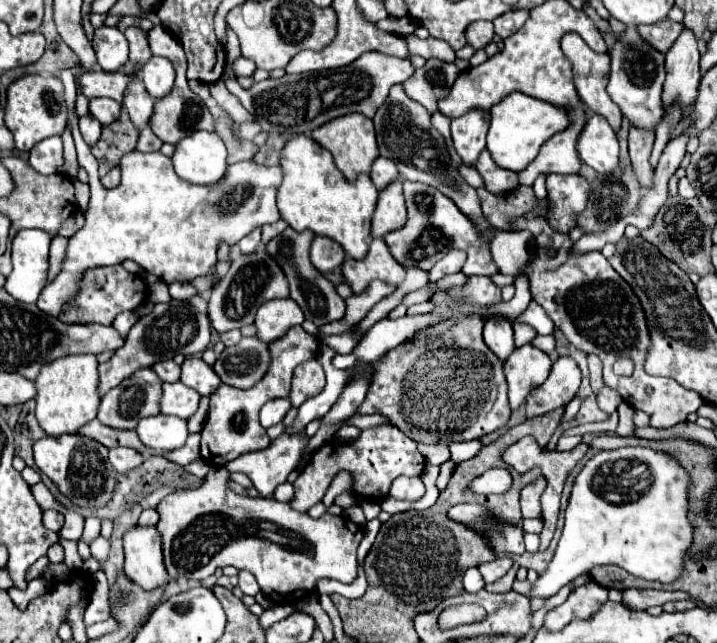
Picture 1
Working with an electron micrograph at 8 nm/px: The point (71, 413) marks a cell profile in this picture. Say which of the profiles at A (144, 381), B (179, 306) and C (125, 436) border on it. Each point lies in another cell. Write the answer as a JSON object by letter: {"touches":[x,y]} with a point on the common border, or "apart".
{"A":{"touches":[98,406]},"B":{"touches":[98,379]},"C":{"touches":[86,424]}}

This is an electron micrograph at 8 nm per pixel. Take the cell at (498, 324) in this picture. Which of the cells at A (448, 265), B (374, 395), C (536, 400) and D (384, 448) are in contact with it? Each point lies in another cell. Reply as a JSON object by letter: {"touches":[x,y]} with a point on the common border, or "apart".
{"A":"apart","B":{"touches":[488,346]},"C":"apart","D":"apart"}

